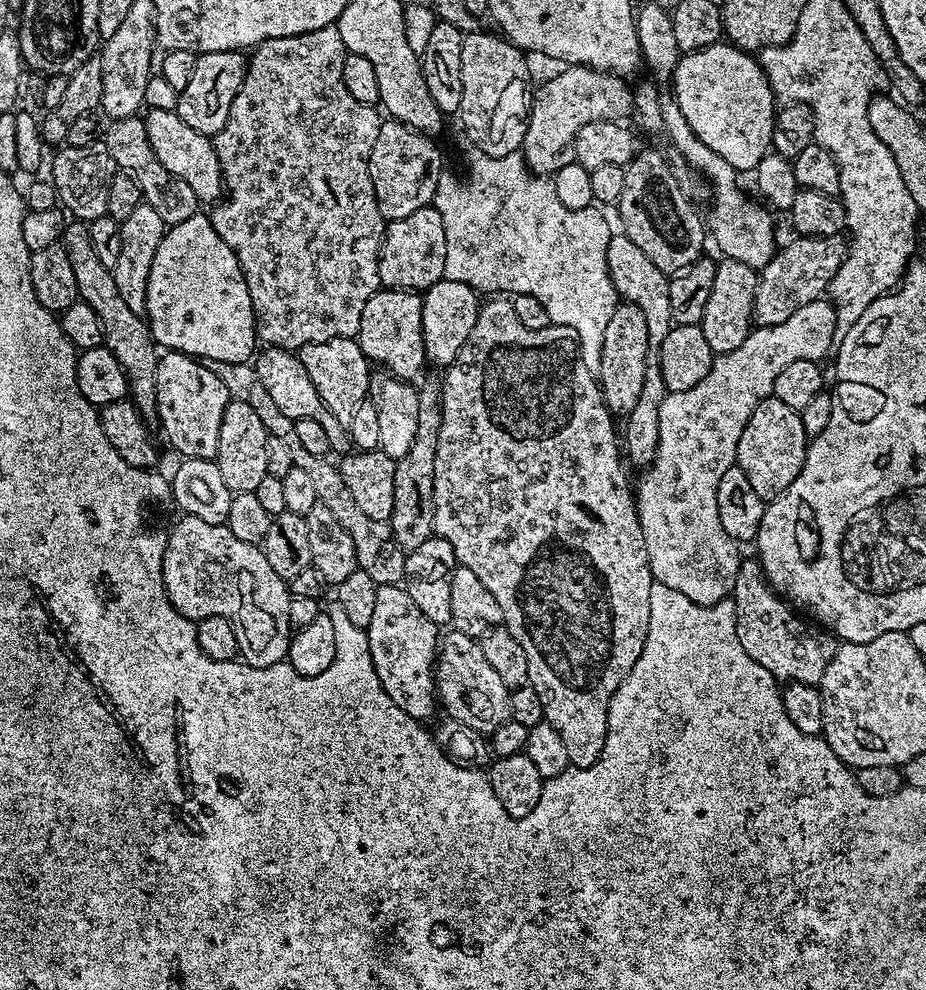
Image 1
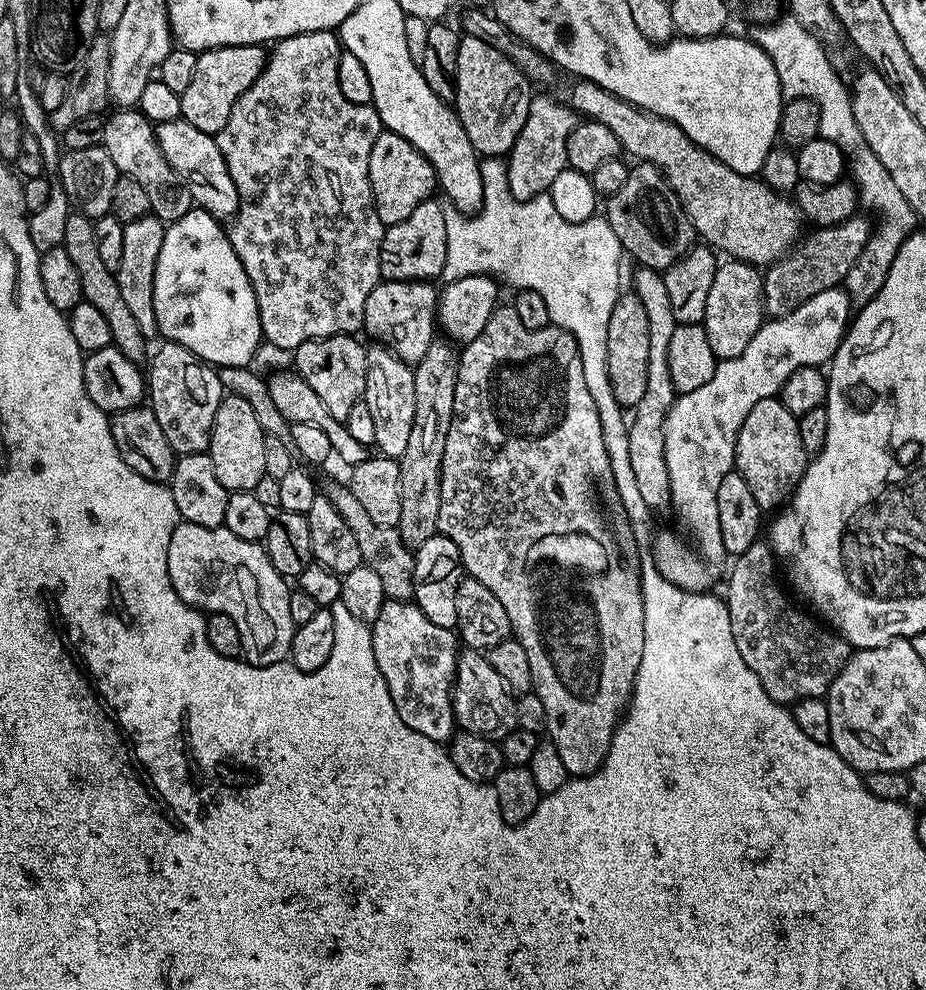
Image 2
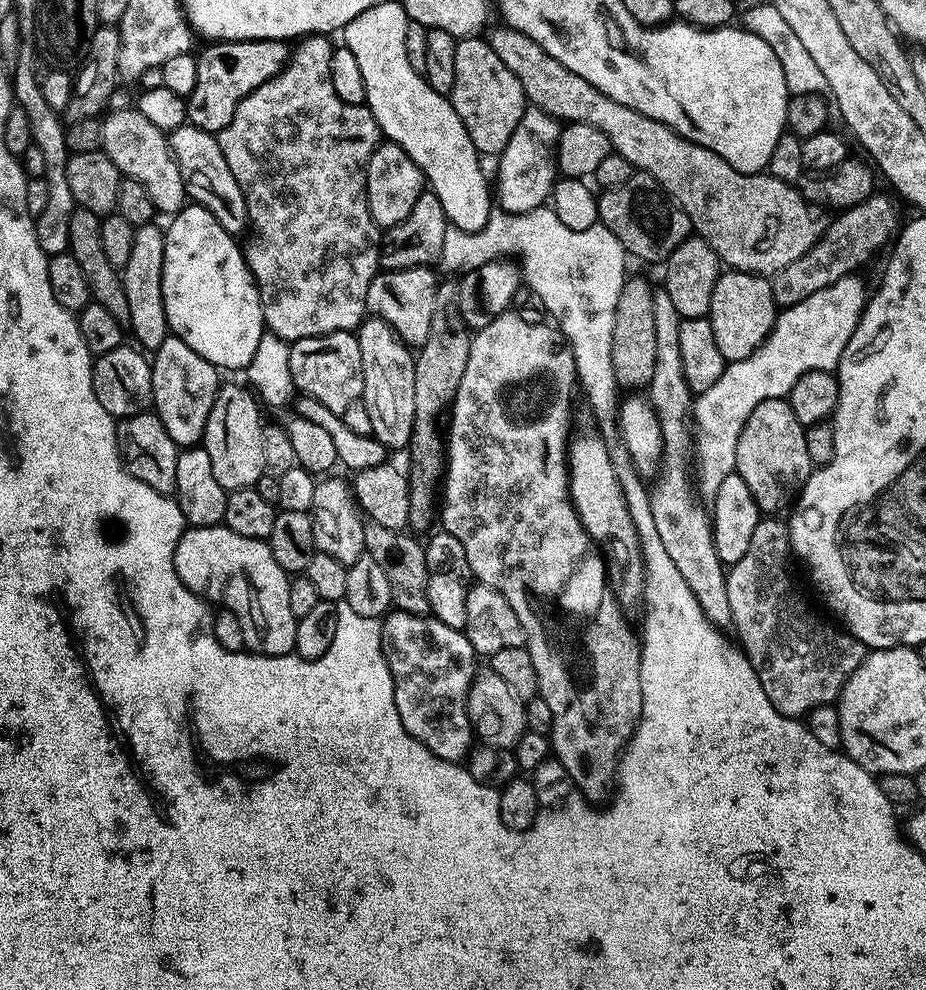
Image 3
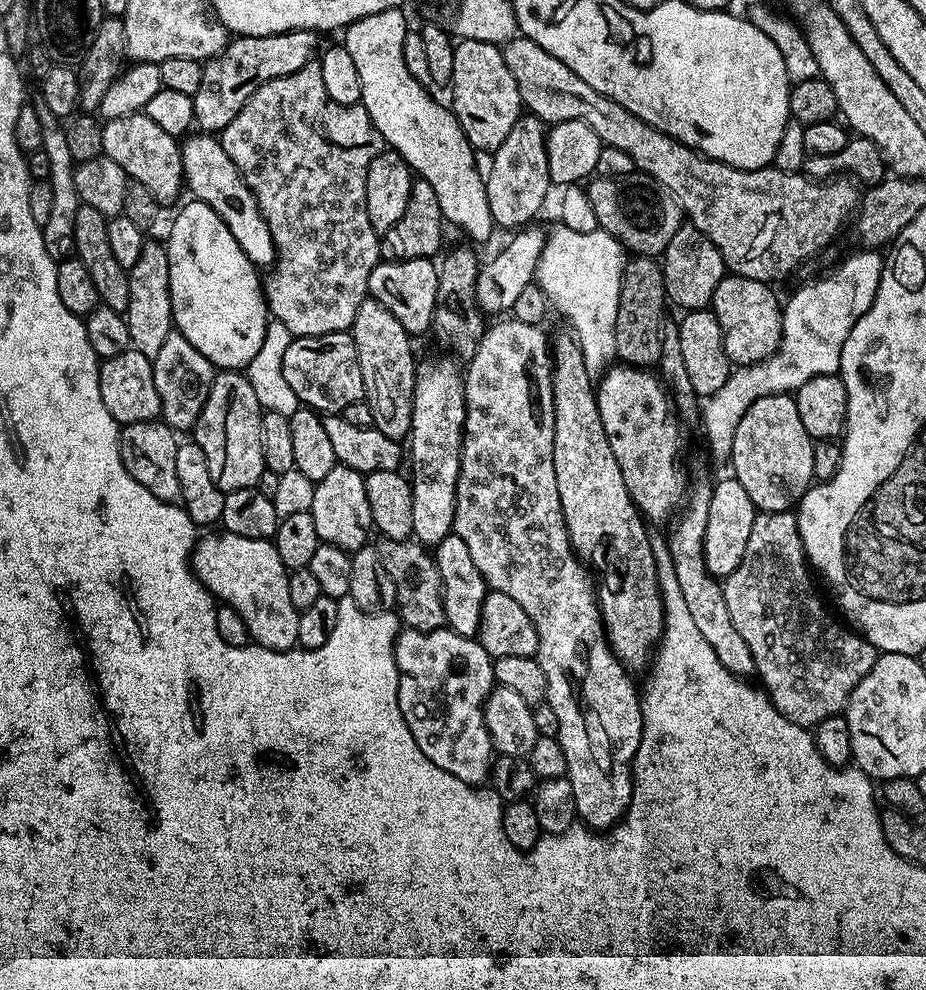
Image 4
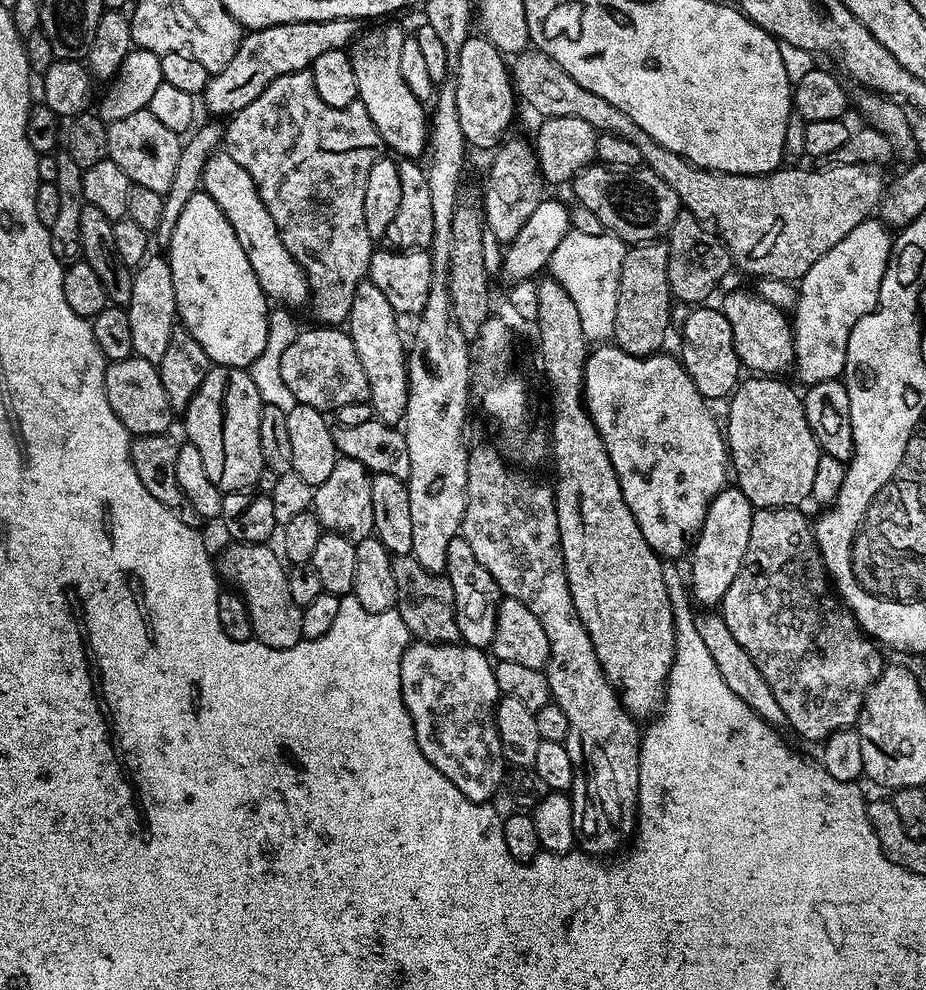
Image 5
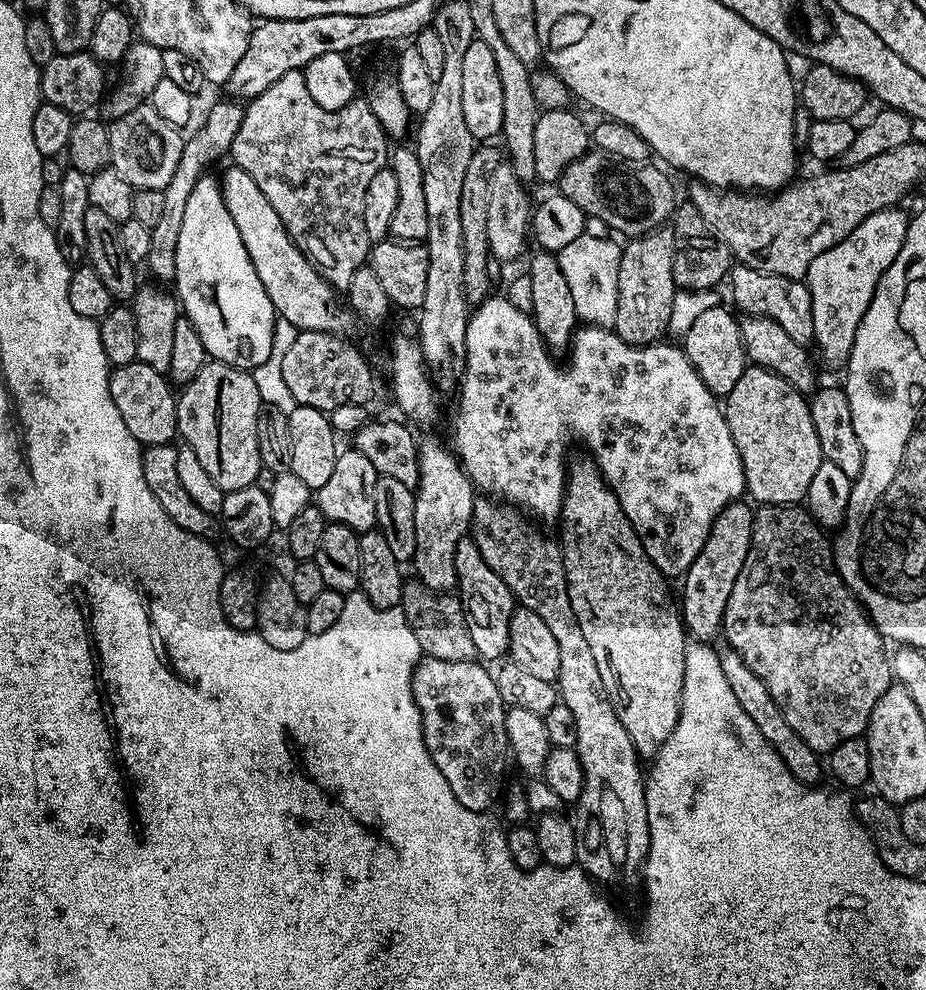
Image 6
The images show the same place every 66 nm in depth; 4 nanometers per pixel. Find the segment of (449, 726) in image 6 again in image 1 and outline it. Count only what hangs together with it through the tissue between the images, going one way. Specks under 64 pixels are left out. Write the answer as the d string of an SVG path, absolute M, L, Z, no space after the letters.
M381 584L374 594L374 614L370 617L370 626L366 629L370 642L370 658L374 662L374 670L382 682L382 690L390 694L390 702L398 706L410 718L421 722L438 712L438 697L434 683L434 653L438 648L438 625L430 622L418 606L414 606L414 598L399 584Z

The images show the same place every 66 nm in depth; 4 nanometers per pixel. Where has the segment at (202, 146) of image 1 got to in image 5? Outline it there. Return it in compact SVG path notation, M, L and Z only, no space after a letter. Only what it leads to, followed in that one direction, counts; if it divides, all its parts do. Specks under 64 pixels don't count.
M220 150L206 162L202 188L214 198L214 202L218 202L230 226L234 226L234 234L238 234L238 242L242 242L242 250L246 250L246 258L250 258L250 266L254 266L254 274L269 301L292 310L296 310L299 304L307 305L310 300L308 276L290 250L286 250L278 226L274 226L274 218L270 218L270 210L266 210L254 186L254 178L250 178L250 174L246 174L226 150Z

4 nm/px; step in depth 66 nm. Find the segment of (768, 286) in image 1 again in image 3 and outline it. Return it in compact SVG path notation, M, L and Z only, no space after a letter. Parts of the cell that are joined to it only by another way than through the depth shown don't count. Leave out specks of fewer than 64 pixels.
M880 190L873 191L872 195L858 202L858 206L843 209L837 216L840 217L825 227L820 241L810 246L802 258L790 262L790 266L771 277L772 293L781 309L810 298L810 294L818 294L818 290L826 290L826 286L838 282L838 278L853 275L860 270L856 268L862 267L884 243L887 245L897 235L902 224L895 202Z

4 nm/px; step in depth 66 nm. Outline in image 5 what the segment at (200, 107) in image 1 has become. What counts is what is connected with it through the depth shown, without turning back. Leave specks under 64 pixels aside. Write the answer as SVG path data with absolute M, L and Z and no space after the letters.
M346 18L303 20L300 24L275 24L269 28L249 31L241 39L234 58L226 62L221 72L209 75L202 101L212 111L213 117L231 118L250 106L250 102L254 102L254 98L258 98L258 94L262 94L262 90L270 86L270 82L286 74L311 69L318 54L326 54L326 50L345 50L355 41L357 35L357 21Z

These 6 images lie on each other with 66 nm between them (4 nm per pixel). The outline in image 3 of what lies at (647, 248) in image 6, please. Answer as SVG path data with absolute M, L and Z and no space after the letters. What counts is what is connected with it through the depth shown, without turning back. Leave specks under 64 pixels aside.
M629 275L624 281L624 289L618 294L618 306L614 310L614 342L612 343L612 379L621 389L644 390L654 378L654 357L658 344L654 339L654 298L653 285L650 286L640 276Z

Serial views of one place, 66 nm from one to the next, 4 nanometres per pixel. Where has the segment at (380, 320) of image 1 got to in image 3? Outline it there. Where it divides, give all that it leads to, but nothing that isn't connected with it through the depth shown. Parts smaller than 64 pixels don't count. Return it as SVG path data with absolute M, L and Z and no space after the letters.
M431 267L427 268L393 268L391 270L377 271L376 277L370 282L368 291L367 311L375 314L379 319L385 320L396 332L396 335L409 346L419 346L426 342L430 334L430 322L434 318L436 309L436 290L438 279L432 273Z

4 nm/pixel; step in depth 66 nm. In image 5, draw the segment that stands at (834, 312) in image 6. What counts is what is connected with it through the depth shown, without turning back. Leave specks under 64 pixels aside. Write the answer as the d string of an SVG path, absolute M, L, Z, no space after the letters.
M879 218L863 220L838 246L834 246L798 281L798 295L792 330L796 338L794 373L807 386L838 380L846 366L846 346L850 330L866 314L876 309L882 278L892 257L893 233Z

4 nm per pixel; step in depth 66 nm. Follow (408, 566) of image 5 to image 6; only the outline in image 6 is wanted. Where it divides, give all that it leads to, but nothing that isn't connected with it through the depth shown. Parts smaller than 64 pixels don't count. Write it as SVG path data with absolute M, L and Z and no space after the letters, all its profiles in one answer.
M412 578L405 583L398 607L410 630L414 630L414 638L418 638L418 646L424 656L442 658L446 662L477 659L476 647L466 626L466 614L459 595L433 592L419 580Z

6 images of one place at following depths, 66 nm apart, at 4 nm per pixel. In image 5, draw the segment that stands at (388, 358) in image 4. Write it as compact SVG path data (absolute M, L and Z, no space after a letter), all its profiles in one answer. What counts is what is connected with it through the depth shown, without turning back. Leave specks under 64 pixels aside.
M363 279L354 294L350 314L346 321L348 337L358 350L358 359L362 361L362 370L366 370L368 400L372 405L375 419L384 424L399 425L406 414L408 401L408 357L406 340L400 337L400 324L394 306L378 286L370 279Z

